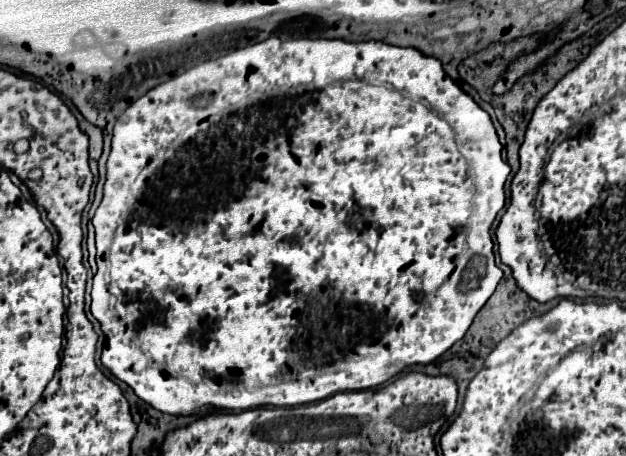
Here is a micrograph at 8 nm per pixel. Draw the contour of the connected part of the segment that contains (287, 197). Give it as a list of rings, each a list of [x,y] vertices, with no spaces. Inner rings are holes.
[[[270,37],[270,39],[262,41],[262,43],[248,45],[244,49],[238,49],[238,51],[230,53],[230,55],[224,55],[220,59],[200,63],[200,65],[192,67],[190,71],[186,71],[186,73],[182,73],[182,75],[178,75],[178,77],[174,77],[174,79],[170,79],[166,83],[156,85],[146,95],[136,99],[122,113],[122,117],[114,125],[112,151],[110,151],[108,163],[106,163],[104,197],[102,197],[100,207],[96,209],[96,213],[92,217],[92,225],[96,229],[96,247],[98,247],[98,255],[96,255],[98,271],[94,275],[90,311],[102,323],[102,331],[106,335],[106,343],[104,343],[104,351],[102,351],[102,365],[108,367],[120,381],[130,385],[134,389],[134,393],[142,401],[146,401],[154,409],[158,409],[162,413],[170,413],[170,415],[194,415],[204,407],[222,409],[222,411],[226,411],[226,409],[230,409],[230,411],[246,411],[246,409],[256,409],[258,405],[296,407],[296,405],[322,401],[322,399],[326,399],[326,397],[330,397],[334,393],[340,393],[340,391],[372,389],[372,387],[378,387],[378,385],[390,381],[392,377],[402,373],[406,367],[428,365],[428,363],[436,361],[442,353],[446,353],[456,341],[460,341],[466,335],[468,327],[472,325],[472,319],[484,307],[484,303],[494,293],[498,281],[502,279],[502,271],[494,263],[490,227],[492,227],[498,211],[506,203],[504,187],[506,187],[508,175],[510,175],[510,165],[508,165],[508,161],[502,159],[502,145],[500,145],[500,139],[496,135],[496,129],[492,125],[490,115],[484,109],[480,109],[478,103],[468,93],[464,93],[444,73],[444,69],[442,69],[438,59],[426,57],[418,49],[394,47],[394,45],[380,43],[380,41],[362,41],[362,43],[350,43],[350,41],[342,41],[342,39],[292,39],[292,41],[280,41],[278,37]],[[192,105],[196,107],[196,113],[190,111]],[[328,289],[332,289],[332,295],[334,295],[332,299],[328,295],[322,297],[322,293],[324,291],[328,293]],[[324,305],[326,307],[332,307],[332,305],[336,307],[334,315],[330,311],[330,317],[334,317],[334,319],[330,319],[330,321],[326,319],[324,321],[324,317],[326,317]]]

